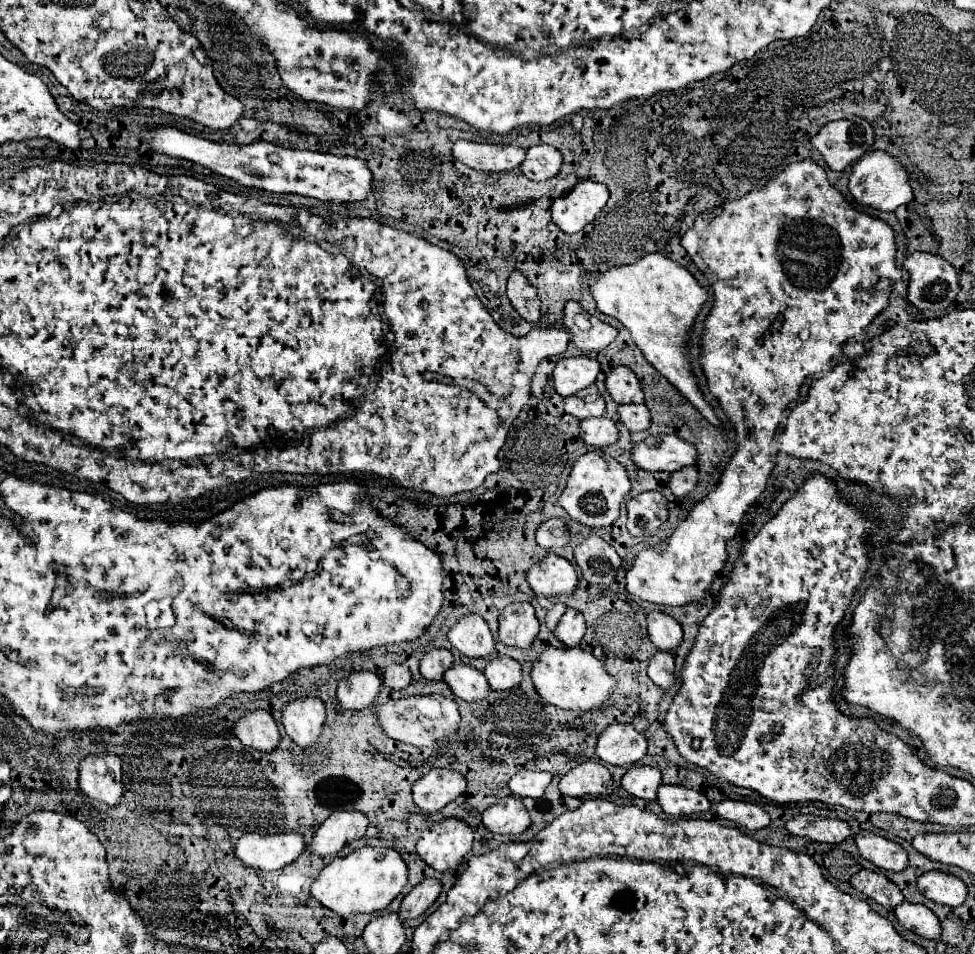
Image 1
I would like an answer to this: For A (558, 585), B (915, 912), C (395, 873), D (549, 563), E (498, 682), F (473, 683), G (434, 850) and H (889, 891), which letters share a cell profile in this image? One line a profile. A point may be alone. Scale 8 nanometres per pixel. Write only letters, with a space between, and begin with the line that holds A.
A D
B
C
E
F
G
H

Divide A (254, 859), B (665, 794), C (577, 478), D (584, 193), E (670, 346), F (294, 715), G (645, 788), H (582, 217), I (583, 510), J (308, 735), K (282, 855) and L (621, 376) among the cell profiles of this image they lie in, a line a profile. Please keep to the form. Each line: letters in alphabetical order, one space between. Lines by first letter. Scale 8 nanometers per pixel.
A K
B
C I
D H
E
F J
G
L

